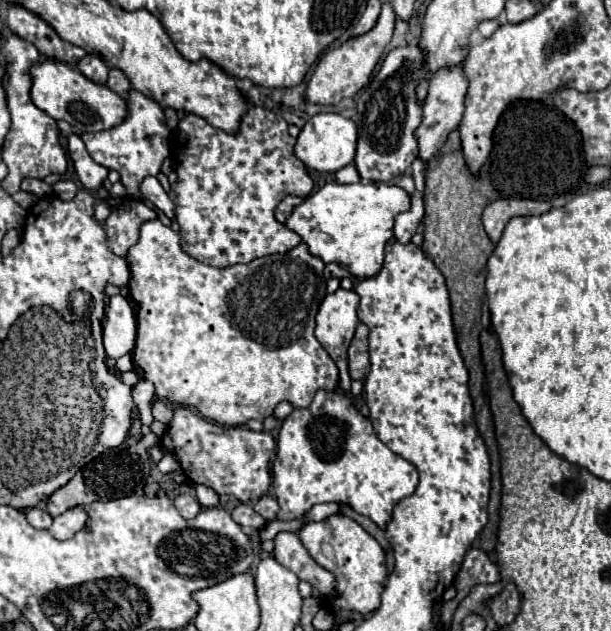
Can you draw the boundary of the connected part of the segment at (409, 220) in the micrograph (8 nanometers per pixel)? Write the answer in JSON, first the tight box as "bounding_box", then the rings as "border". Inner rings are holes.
{"bounding_box":[395,197,423,243],"border":[[[411,197],[411,209],[403,211],[395,219],[395,241],[397,243],[411,243],[413,235],[417,233],[423,219],[423,199]]]}

